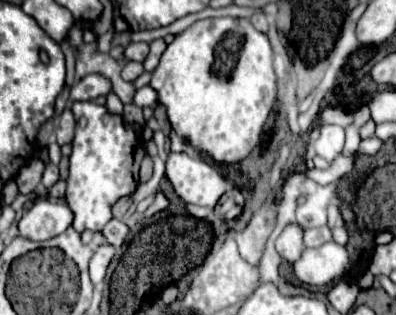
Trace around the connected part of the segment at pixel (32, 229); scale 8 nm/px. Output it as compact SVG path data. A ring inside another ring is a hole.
M40 199L34 203L30 211L18 223L20 235L32 241L46 241L62 231L66 231L72 223L74 215L66 203L54 203L48 199Z

